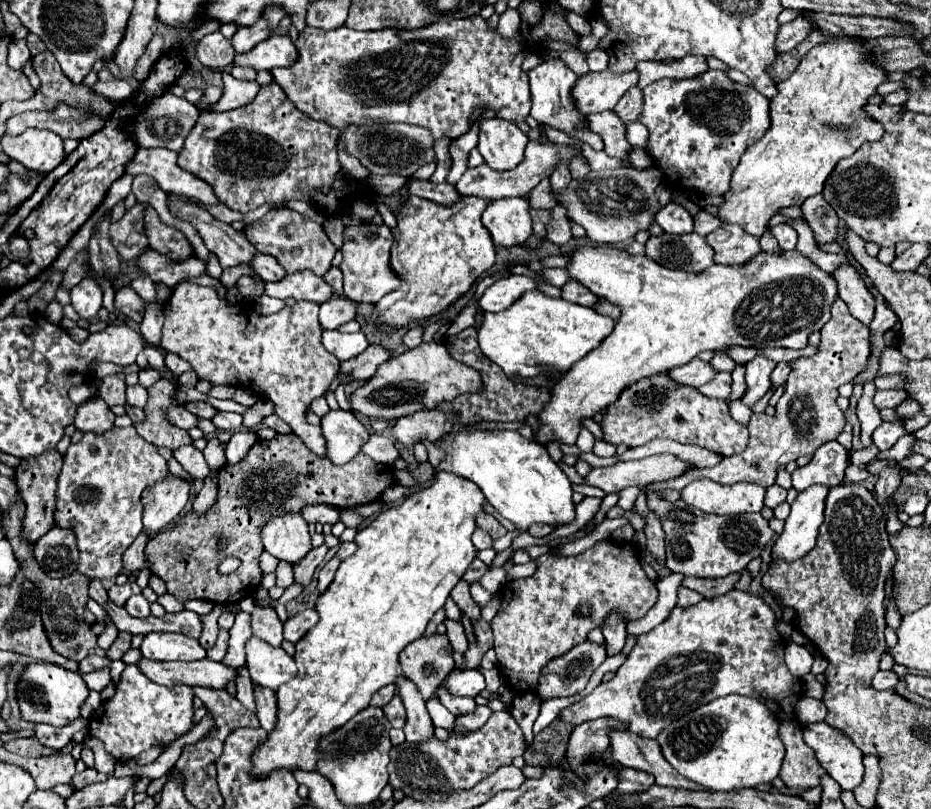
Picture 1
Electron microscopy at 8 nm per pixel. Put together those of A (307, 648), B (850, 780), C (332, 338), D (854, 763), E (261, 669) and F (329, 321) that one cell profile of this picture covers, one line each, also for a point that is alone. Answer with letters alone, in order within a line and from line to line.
A
B D
C
E
F

